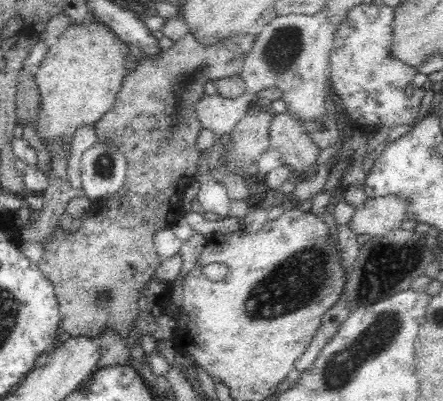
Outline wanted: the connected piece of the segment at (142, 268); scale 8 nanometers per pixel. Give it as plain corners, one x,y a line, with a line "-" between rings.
258,28
250,33
230,35
211,45
204,45
188,32
158,56
144,55
135,70
126,74
112,108
94,126
100,141
116,145
126,155
128,168
124,185
115,199
108,201
106,208
100,204
99,216
93,220
88,218
76,232
70,234
69,229
63,230
56,224
38,262
40,271
54,285
54,295
58,299
61,319
58,334
68,332
70,337
96,337
107,328
120,333
127,332
136,322
140,314
138,300
162,261
155,248
155,232
174,224
180,199
183,199
187,187
195,180
199,158
195,142
203,126
193,106
204,94
204,84
208,80
240,74
244,58
252,50
257,33

